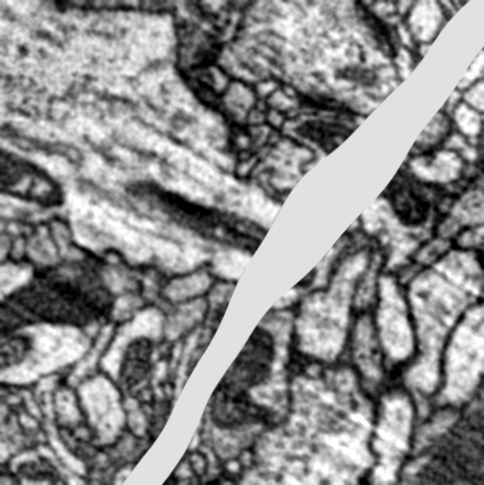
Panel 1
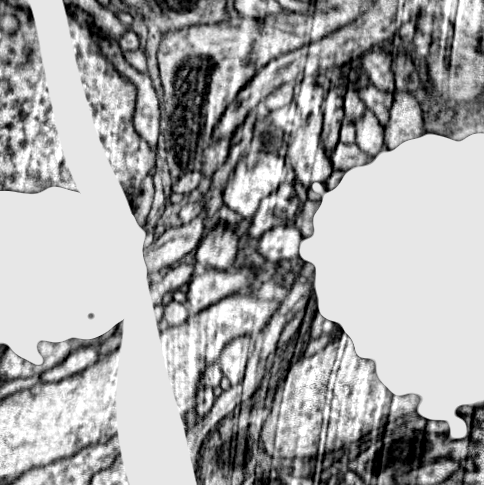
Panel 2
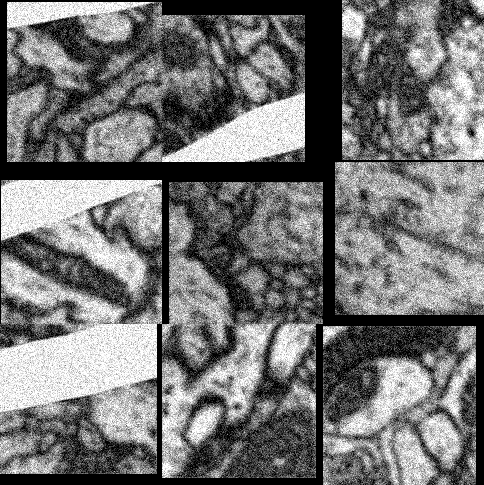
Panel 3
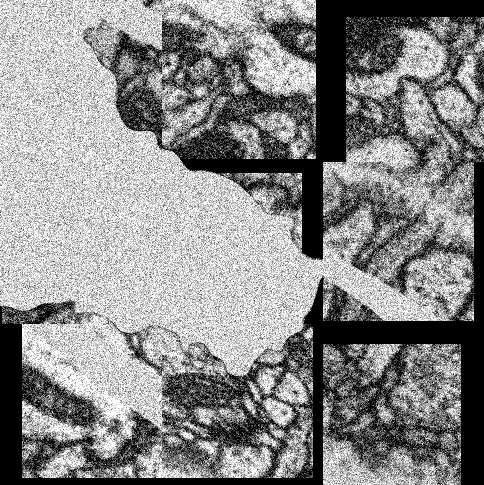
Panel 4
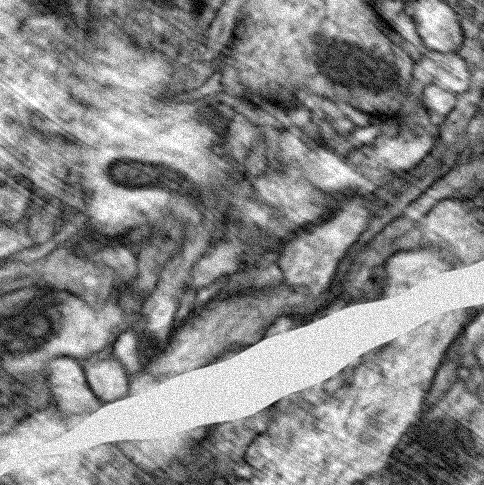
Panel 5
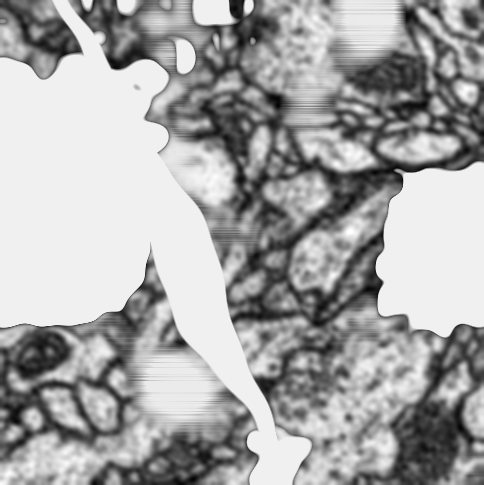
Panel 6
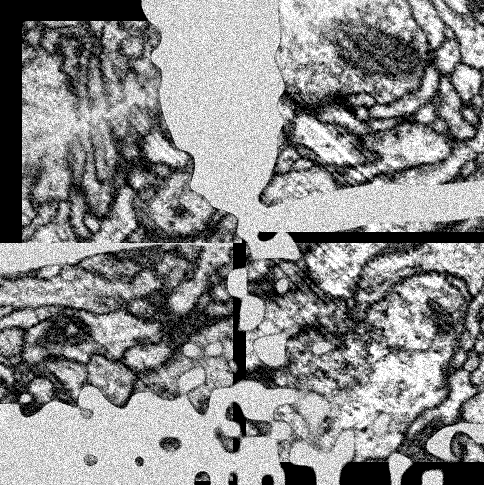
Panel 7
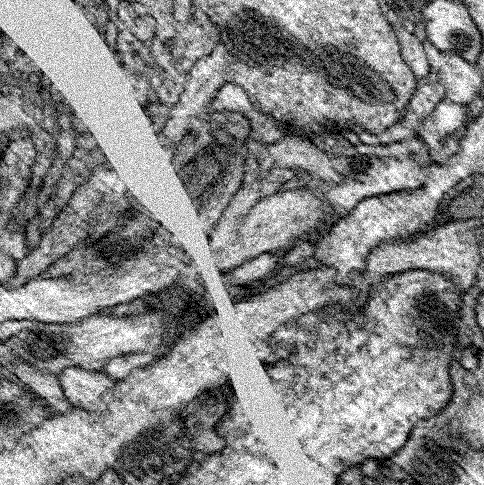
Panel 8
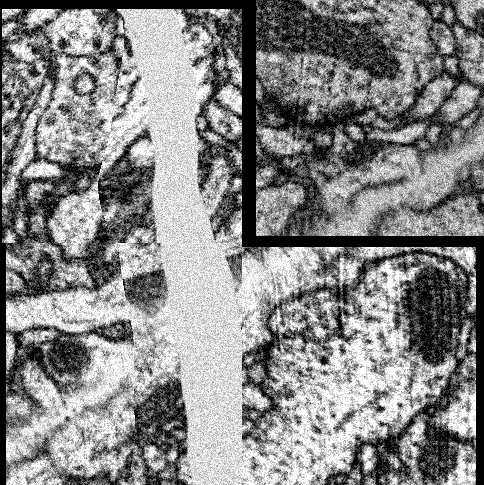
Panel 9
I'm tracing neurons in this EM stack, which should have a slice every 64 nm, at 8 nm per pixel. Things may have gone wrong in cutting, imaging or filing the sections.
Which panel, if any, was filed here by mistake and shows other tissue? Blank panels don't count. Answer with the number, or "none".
2

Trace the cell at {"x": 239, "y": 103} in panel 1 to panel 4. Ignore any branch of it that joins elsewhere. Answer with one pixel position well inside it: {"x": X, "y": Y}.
{"x": 402, "y": 462}

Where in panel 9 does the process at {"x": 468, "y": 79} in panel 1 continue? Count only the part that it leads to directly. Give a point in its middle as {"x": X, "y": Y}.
{"x": 435, "y": 94}

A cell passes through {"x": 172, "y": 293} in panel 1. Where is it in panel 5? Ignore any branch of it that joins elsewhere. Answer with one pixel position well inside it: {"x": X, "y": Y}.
{"x": 226, "y": 259}

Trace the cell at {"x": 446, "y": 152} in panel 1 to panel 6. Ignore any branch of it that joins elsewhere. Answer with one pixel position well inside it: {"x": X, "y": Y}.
{"x": 418, "y": 148}

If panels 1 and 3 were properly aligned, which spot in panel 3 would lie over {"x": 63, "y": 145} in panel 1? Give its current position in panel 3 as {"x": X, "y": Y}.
{"x": 417, "y": 308}

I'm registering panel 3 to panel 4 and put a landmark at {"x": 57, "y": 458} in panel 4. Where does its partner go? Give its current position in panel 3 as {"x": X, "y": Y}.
{"x": 49, "y": 317}

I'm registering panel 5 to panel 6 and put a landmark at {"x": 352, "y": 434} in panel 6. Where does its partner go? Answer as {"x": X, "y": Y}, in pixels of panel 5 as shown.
{"x": 348, "y": 442}

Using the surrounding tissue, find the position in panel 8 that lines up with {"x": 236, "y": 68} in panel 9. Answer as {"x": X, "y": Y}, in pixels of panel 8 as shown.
{"x": 234, "y": 70}

